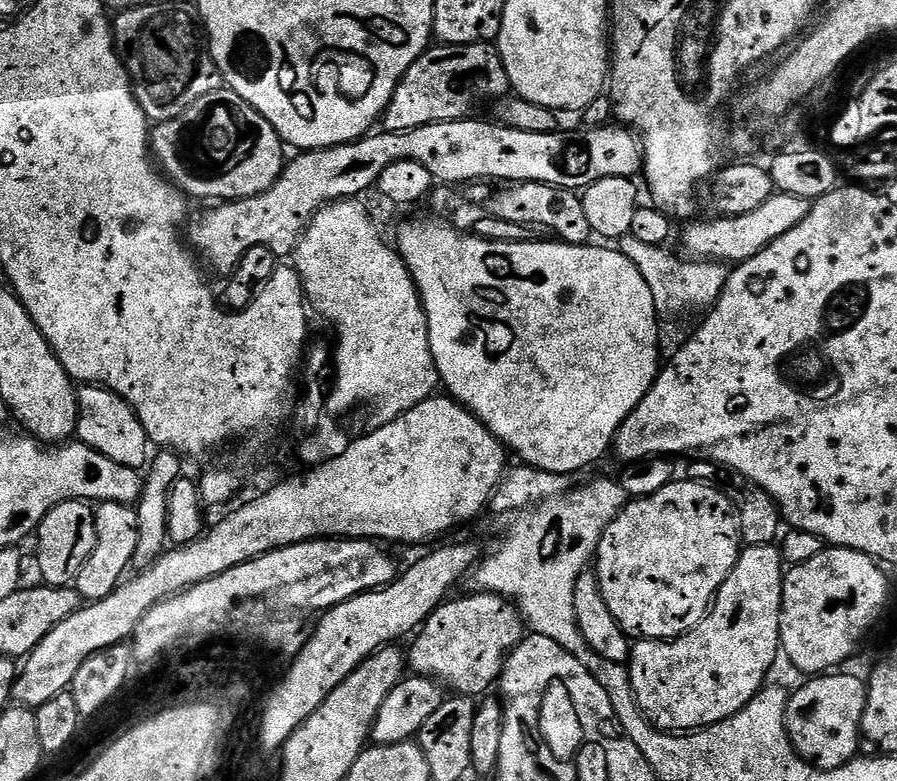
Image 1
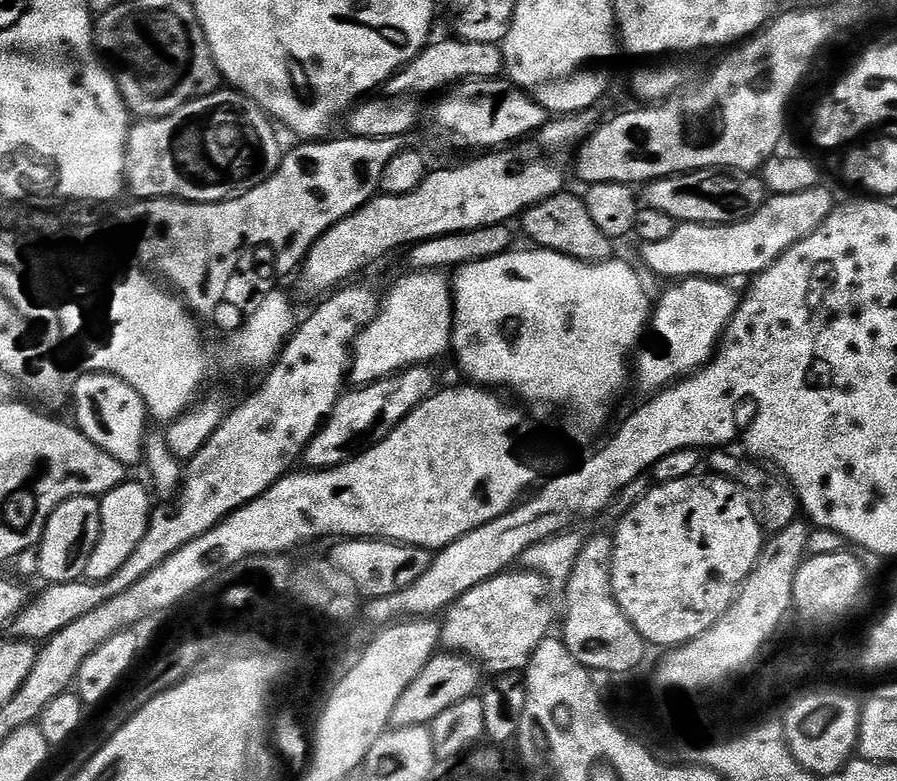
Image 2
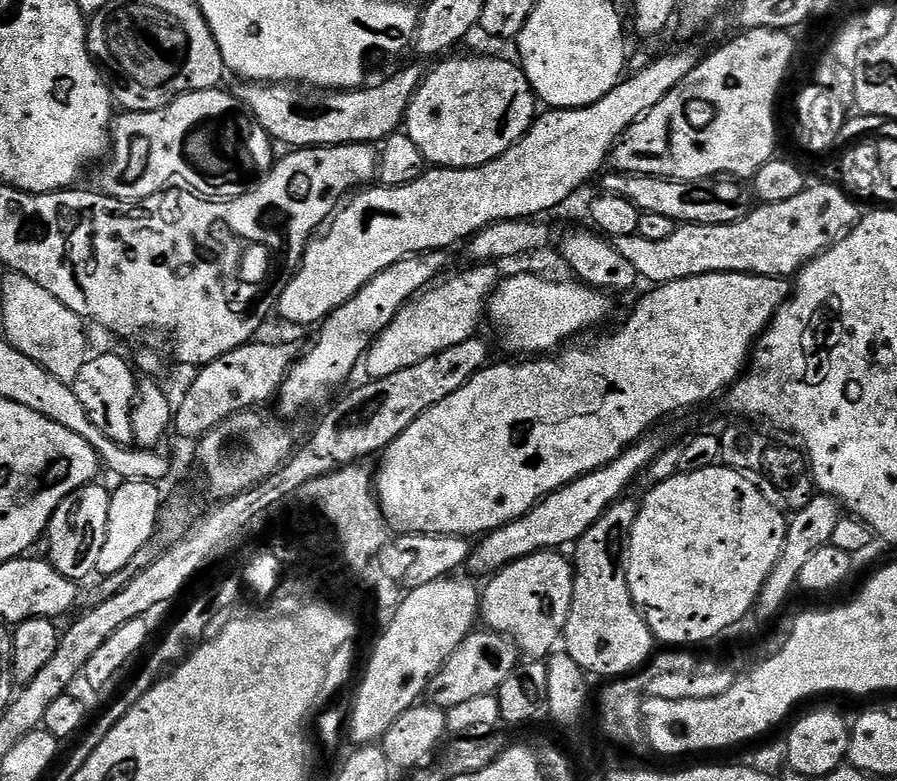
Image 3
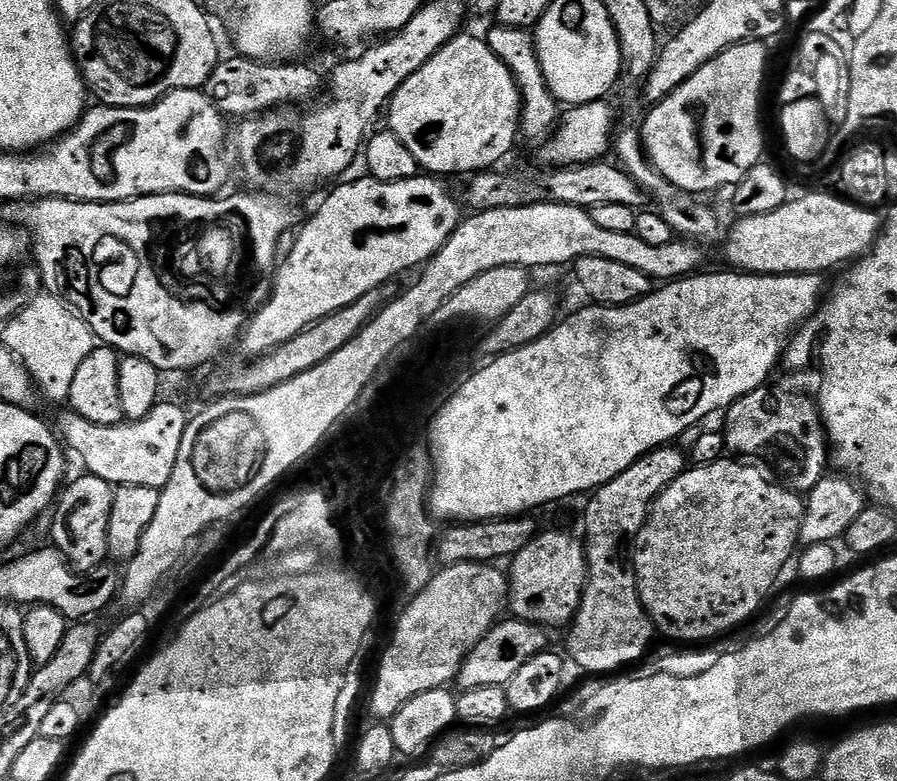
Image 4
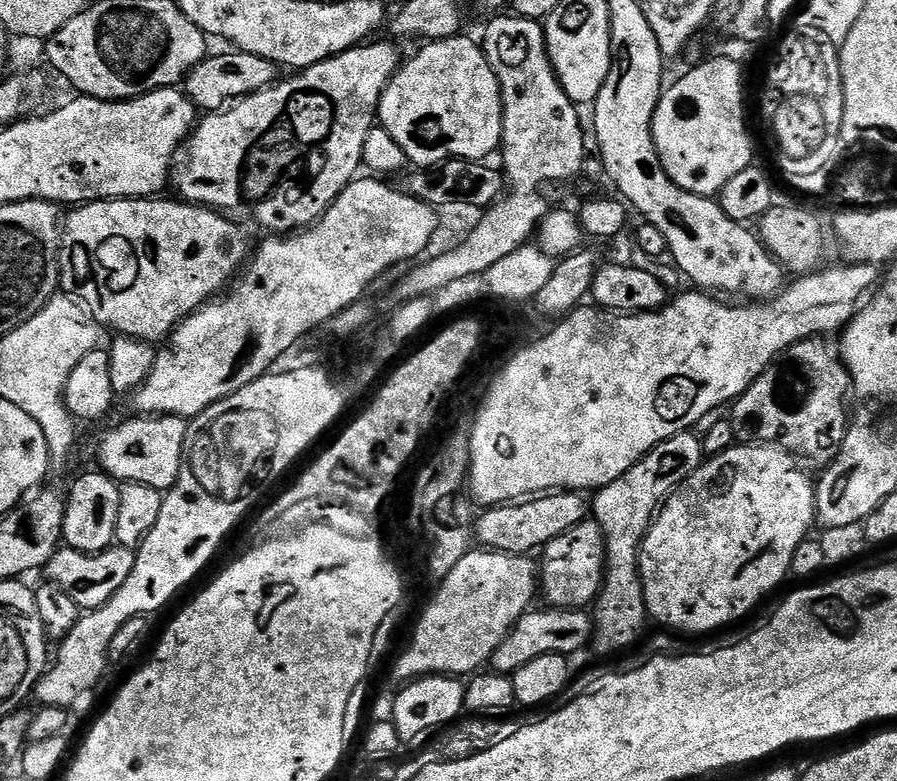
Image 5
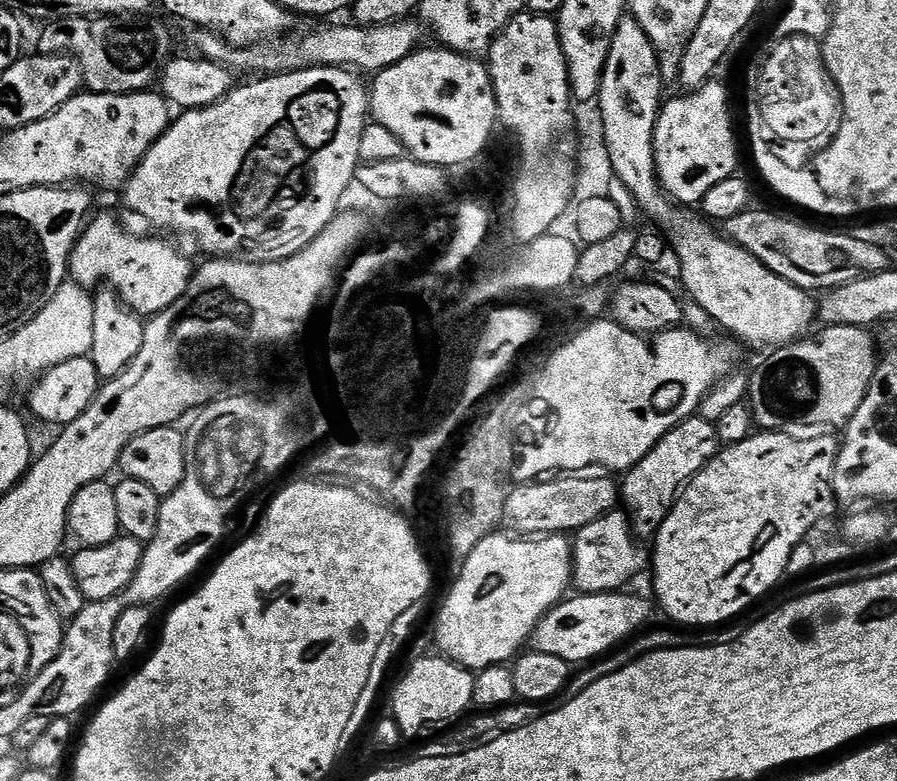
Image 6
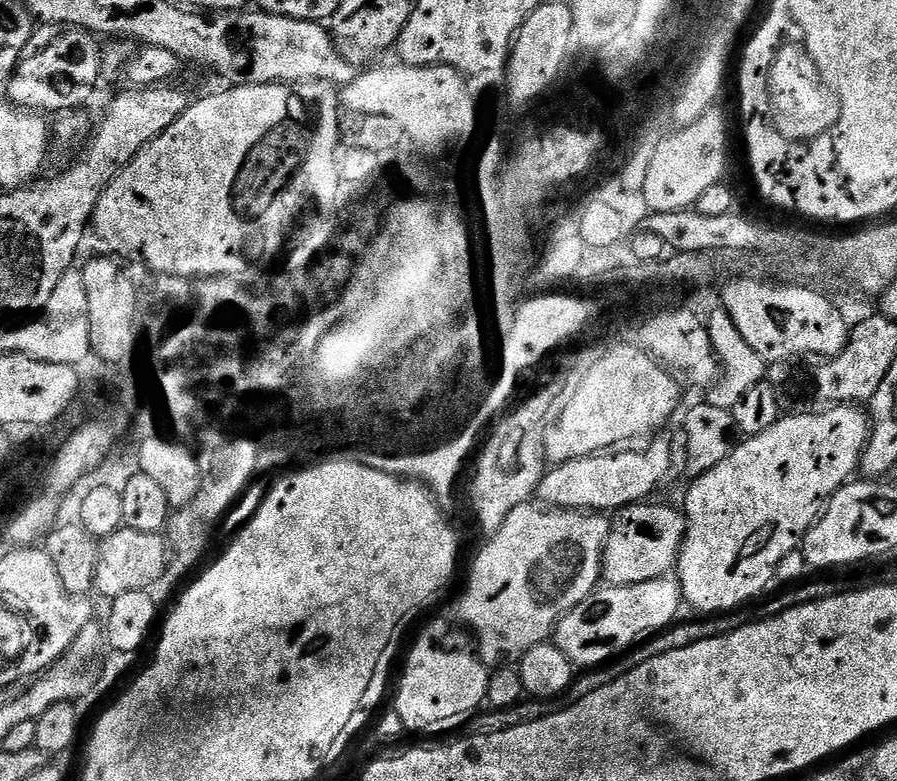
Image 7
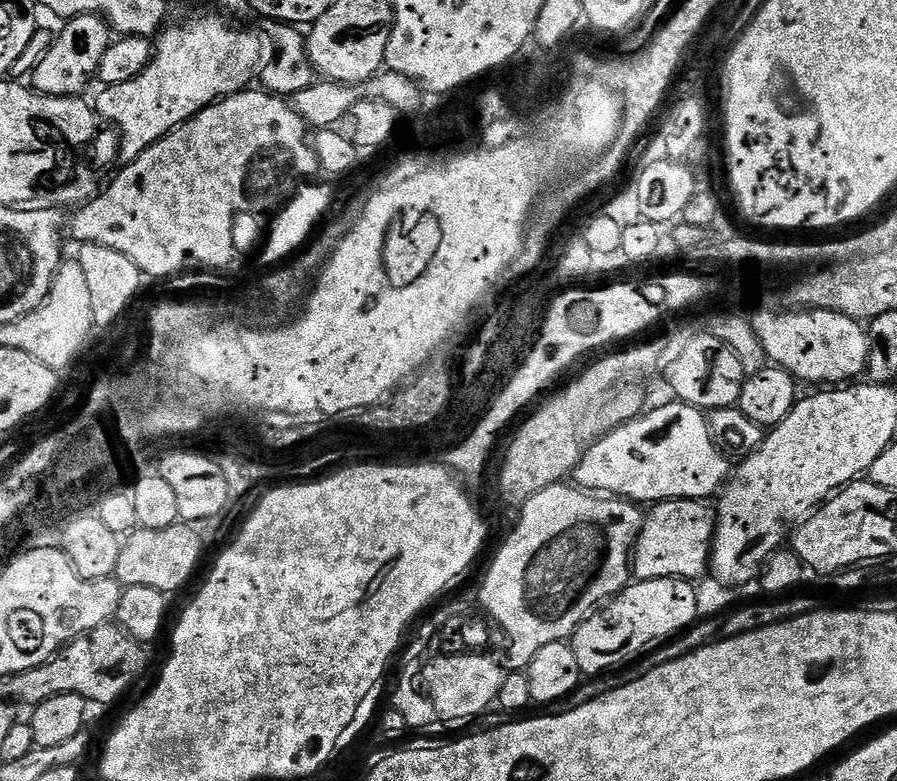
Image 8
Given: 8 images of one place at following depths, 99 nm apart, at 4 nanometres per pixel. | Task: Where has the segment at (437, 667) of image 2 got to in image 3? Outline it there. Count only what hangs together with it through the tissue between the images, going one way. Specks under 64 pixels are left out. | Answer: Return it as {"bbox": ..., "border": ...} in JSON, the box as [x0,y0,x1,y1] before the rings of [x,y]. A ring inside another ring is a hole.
{"bbox":[426,630,522,710],"border":[[[476,630],[466,637],[450,654],[450,658],[438,670],[438,674],[430,683],[426,693],[427,703],[433,708],[447,710],[467,702],[470,698],[482,698],[499,692],[502,682],[510,678],[510,674],[521,659],[522,653],[509,636],[491,630]]]}

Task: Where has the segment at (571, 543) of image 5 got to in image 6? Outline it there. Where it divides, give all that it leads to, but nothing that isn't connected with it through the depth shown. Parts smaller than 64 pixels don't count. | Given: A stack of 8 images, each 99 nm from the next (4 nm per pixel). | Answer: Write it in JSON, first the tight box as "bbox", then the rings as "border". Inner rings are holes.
{"bbox":[574,510,650,596],"border":[[[620,510],[606,513],[602,518],[590,522],[590,526],[582,526],[574,534],[575,591],[589,596],[627,589],[627,584],[650,564],[649,553],[643,552],[639,543],[641,541],[633,529],[631,519]]]}

